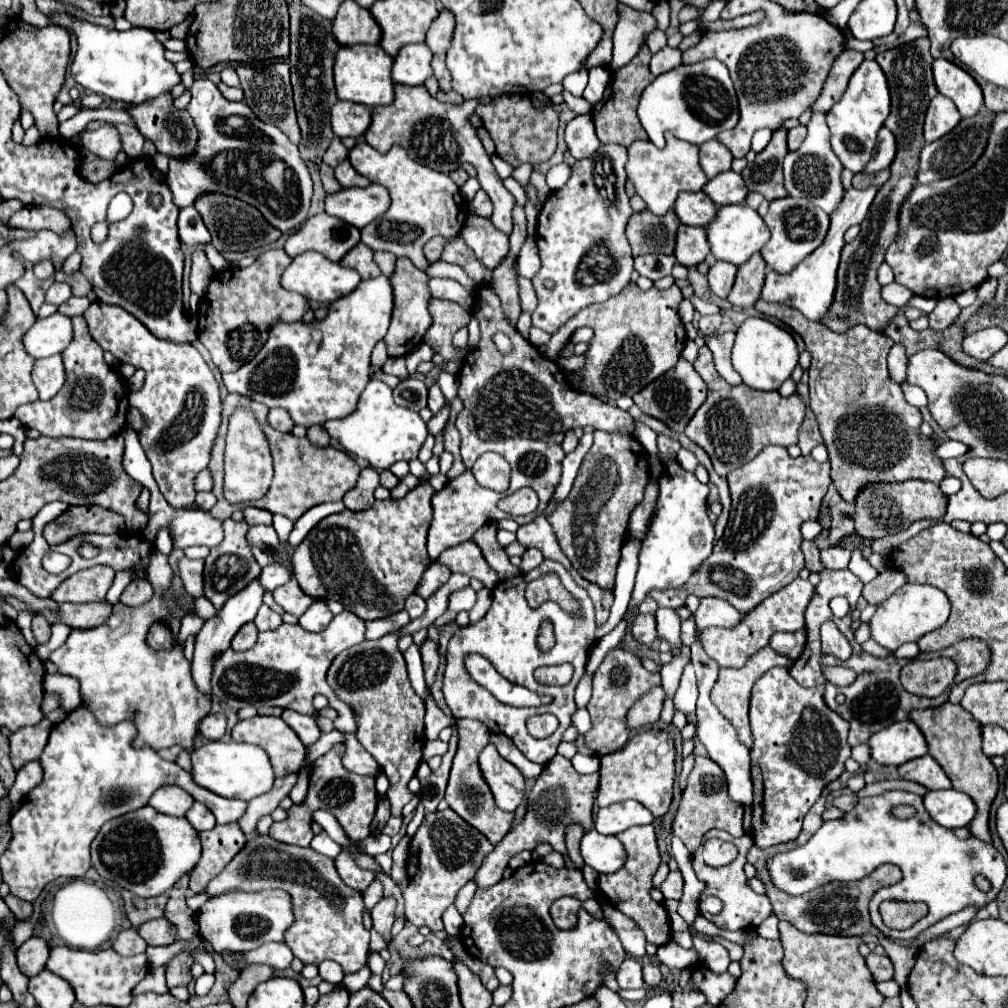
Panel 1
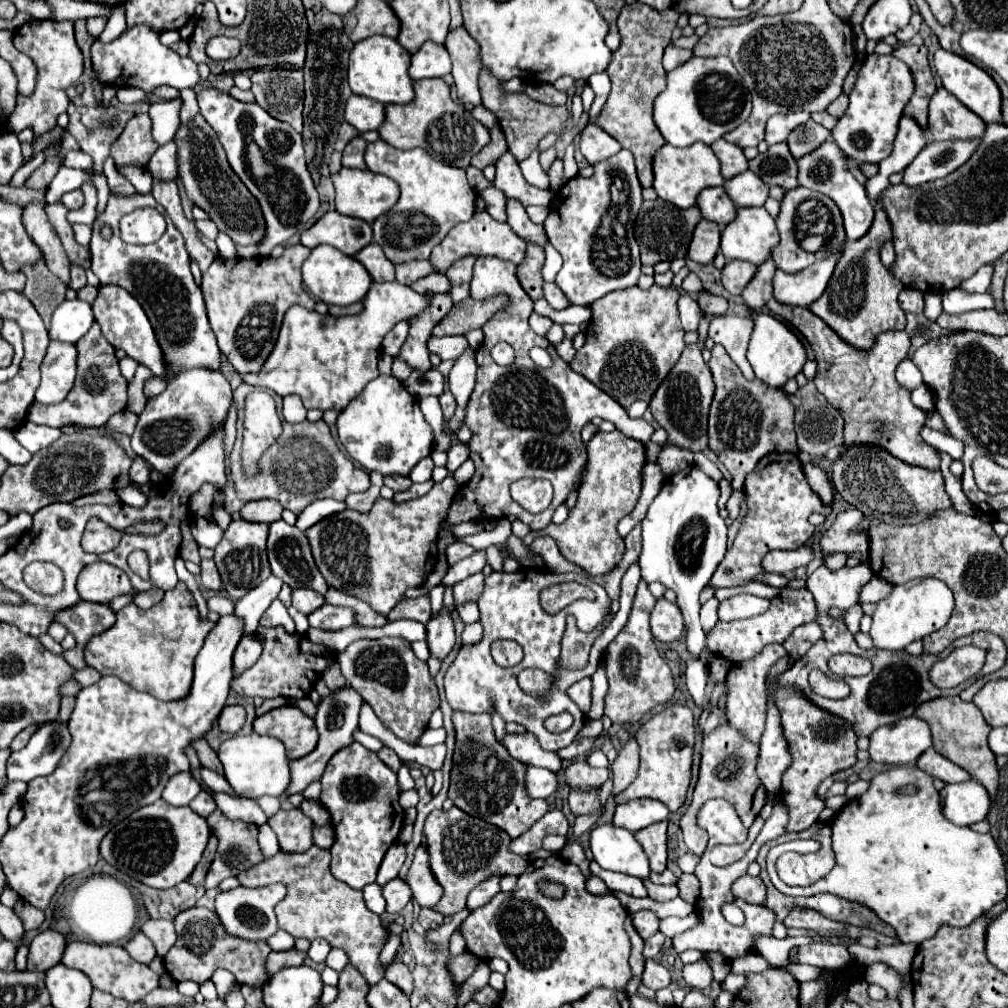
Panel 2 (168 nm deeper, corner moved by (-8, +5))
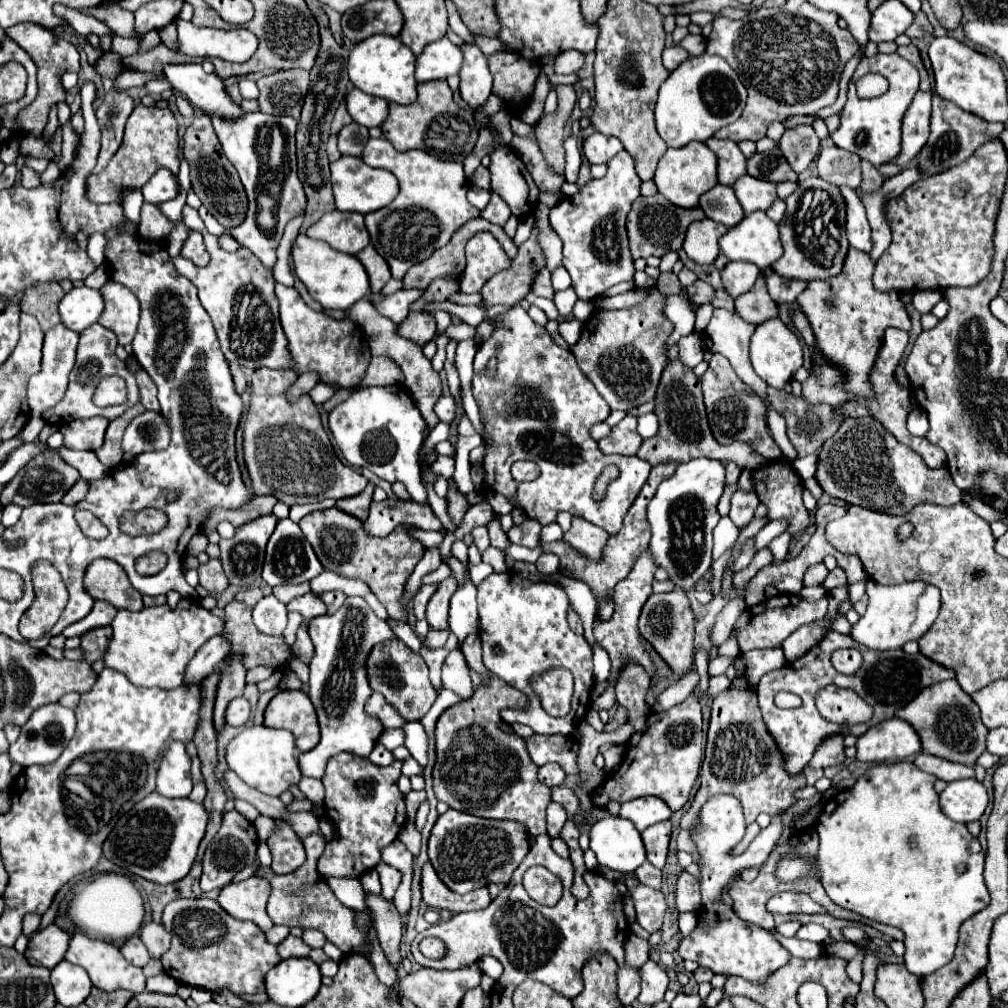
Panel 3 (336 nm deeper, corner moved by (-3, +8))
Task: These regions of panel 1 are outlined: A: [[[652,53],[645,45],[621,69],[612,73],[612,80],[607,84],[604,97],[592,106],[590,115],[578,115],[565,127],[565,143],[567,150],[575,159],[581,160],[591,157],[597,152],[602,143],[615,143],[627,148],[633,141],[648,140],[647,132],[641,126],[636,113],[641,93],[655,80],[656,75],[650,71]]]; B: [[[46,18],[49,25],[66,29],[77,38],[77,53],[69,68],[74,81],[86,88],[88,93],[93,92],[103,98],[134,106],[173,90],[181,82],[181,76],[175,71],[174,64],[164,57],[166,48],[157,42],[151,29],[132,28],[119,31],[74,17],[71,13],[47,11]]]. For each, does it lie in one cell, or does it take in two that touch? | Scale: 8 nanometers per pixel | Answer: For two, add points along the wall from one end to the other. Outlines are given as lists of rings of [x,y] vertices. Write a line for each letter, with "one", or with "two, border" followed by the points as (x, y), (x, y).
A: two, border (590, 115), (596, 136), (601, 141)
B: one

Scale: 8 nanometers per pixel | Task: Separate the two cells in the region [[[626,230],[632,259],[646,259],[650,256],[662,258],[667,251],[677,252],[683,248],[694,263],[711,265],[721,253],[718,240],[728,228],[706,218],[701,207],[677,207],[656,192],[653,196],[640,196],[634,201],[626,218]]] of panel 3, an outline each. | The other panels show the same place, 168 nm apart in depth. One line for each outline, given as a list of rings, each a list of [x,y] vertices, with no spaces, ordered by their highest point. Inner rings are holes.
[[[661,193],[653,196],[640,196],[632,204],[626,218],[626,230],[632,259],[646,259],[650,256],[662,258],[667,251],[678,251],[683,248],[686,231],[693,222],[706,218],[701,207],[677,207],[668,202]]]
[[[712,219],[693,222],[686,231],[683,251],[694,263],[711,265],[721,253],[718,240],[726,231],[727,227]]]

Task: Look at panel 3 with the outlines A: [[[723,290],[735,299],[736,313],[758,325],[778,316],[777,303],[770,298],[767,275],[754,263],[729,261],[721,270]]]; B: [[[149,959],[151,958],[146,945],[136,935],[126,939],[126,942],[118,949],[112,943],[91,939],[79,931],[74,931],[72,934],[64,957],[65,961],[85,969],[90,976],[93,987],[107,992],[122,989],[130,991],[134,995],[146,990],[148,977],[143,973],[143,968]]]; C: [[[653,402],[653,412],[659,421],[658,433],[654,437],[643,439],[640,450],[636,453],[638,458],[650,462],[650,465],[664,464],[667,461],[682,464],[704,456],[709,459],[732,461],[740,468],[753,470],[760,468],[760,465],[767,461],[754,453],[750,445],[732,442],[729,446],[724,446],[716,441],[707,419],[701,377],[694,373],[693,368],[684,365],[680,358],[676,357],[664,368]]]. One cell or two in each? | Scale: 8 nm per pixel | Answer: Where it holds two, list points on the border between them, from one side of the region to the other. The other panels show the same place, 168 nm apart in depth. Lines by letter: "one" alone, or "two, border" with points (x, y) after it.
A: two, border (761, 270), (752, 286), (734, 298)
B: two, border (119, 948), (121, 954), (128, 961), (142, 968)
C: one

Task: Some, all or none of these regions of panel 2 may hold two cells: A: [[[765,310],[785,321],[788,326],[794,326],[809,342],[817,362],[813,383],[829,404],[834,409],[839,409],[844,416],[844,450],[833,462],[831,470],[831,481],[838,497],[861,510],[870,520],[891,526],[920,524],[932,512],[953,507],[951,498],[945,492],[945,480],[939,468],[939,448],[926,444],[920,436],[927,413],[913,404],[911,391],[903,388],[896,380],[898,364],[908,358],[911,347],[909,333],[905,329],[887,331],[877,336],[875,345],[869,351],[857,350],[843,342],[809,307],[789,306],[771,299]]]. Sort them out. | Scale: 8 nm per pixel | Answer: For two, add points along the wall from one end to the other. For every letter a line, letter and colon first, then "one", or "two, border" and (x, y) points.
A: two, border (844, 447), (855, 441), (873, 443), (888, 450), (907, 463), (939, 470)

